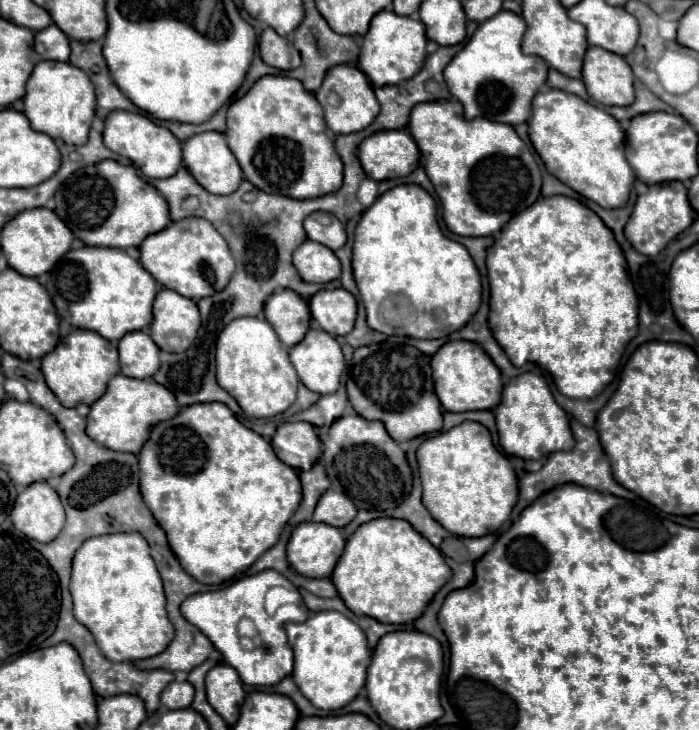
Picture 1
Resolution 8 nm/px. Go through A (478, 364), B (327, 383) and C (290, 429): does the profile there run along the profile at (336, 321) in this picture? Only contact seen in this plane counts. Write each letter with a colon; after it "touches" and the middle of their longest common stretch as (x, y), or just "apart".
A: apart
B: touches (326, 331)
C: apart

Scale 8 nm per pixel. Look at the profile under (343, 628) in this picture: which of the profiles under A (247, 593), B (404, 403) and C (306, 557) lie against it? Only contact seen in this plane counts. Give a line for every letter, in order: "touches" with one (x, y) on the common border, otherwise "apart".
A: touches (289, 640)
B: apart
C: apart

